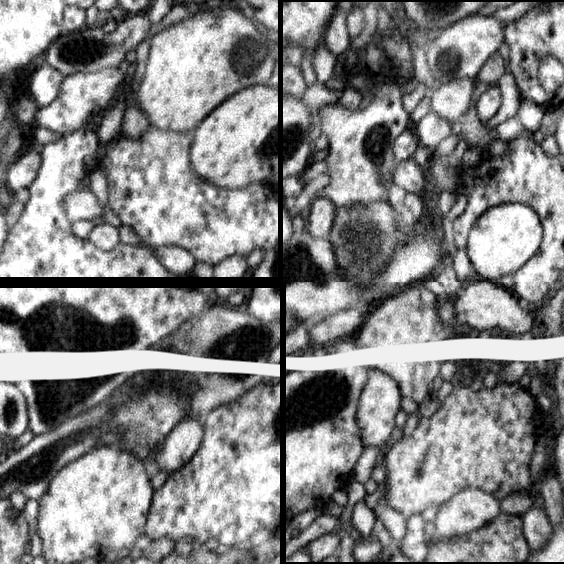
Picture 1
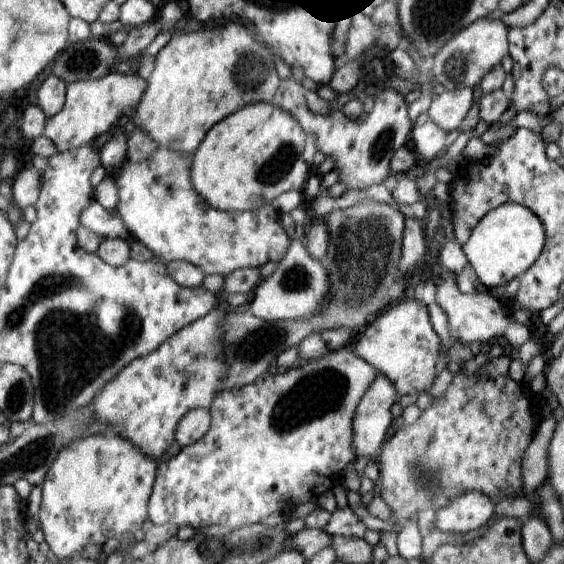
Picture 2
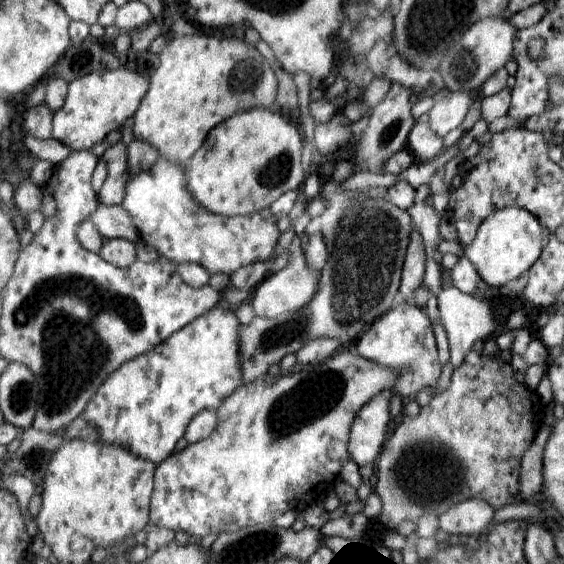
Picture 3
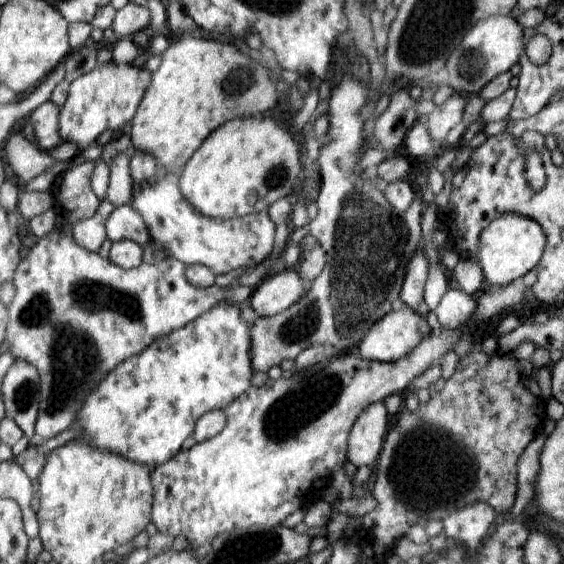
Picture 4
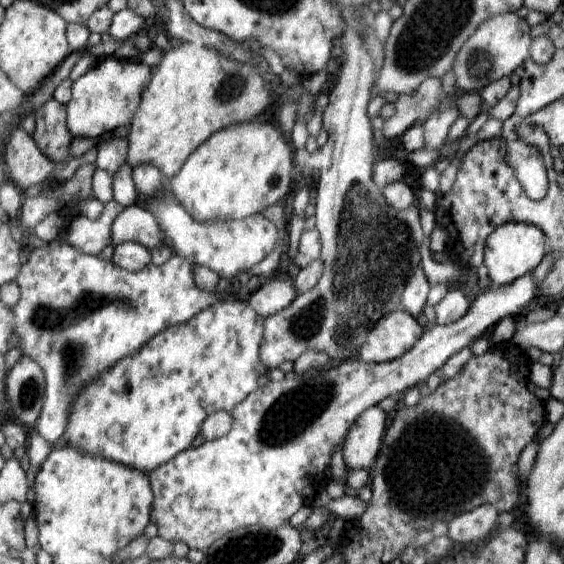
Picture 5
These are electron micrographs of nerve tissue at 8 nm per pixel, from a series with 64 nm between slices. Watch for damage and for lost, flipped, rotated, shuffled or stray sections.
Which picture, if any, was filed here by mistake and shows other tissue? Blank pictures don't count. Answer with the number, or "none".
none

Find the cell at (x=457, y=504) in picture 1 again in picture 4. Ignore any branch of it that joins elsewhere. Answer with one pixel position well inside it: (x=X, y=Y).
(x=472, y=525)

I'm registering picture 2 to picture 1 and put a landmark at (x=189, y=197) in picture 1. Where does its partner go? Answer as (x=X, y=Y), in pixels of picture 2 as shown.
(x=194, y=213)

